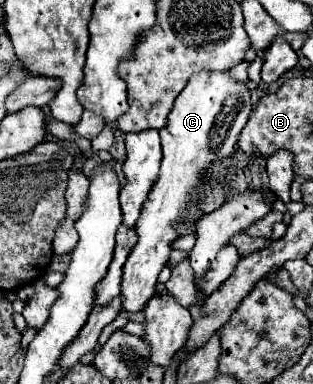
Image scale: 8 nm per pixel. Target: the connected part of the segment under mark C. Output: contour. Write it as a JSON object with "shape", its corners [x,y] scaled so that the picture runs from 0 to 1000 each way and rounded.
{"shape":[[[636,185],[636,190],[623,190],[604,206],[604,216],[591,221],[591,232],[578,237],[578,247],[559,258],[559,273],[534,305],[534,326],[514,336],[521,419],[514,419],[502,482],[489,482],[489,492],[476,503],[476,523],[463,529],[463,544],[450,549],[450,565],[431,586],[444,628],[393,690],[387,768],[393,768],[393,799],[406,810],[450,810],[470,794],[470,784],[495,768],[502,716],[534,690],[534,674],[546,659],[546,633],[559,622],[572,622],[565,581],[591,576],[591,565],[604,560],[604,529],[617,523],[623,497],[642,482],[655,440],[693,419],[738,409],[738,398],[751,393],[757,352],[770,346],[783,315],[796,310],[796,294],[802,294],[802,237],[789,232],[783,211],[744,206],[732,195],[732,185]]]}

